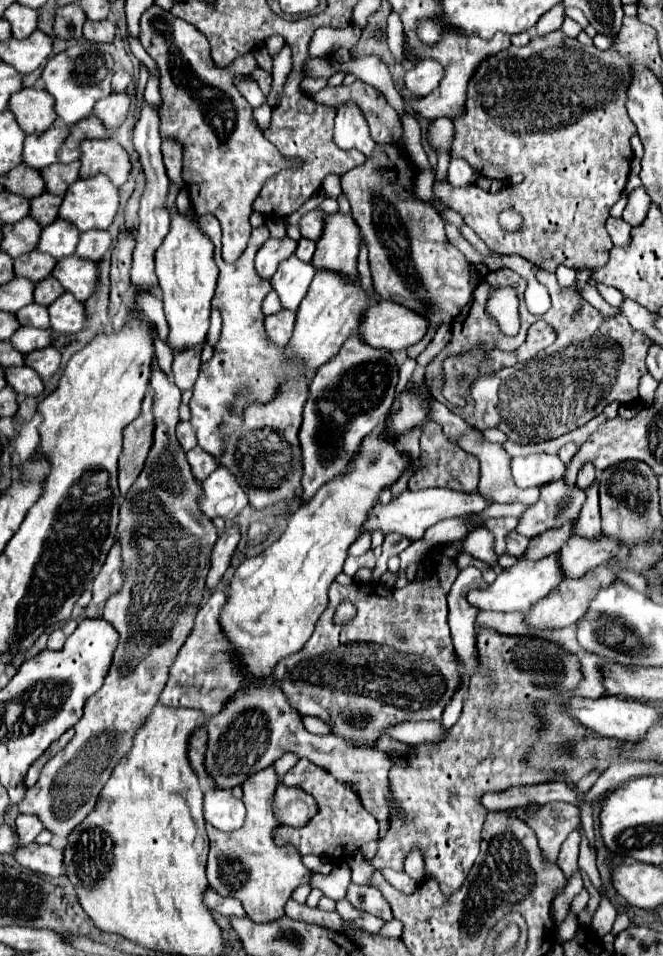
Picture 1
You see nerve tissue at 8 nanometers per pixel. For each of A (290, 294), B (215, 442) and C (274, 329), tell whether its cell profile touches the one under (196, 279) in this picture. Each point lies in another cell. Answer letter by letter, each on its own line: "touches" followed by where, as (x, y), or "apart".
A: apart
B: touches (213, 258)
C: apart

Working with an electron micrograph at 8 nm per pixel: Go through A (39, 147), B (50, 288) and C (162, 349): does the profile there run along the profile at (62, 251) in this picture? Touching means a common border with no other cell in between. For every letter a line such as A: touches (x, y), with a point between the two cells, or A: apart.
A: apart
B: apart
C: apart

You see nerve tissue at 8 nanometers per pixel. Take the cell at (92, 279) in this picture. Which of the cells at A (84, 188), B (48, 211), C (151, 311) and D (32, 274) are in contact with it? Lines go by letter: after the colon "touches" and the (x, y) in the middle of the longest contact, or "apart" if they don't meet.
A: apart
B: apart
C: apart
D: touches (53, 268)

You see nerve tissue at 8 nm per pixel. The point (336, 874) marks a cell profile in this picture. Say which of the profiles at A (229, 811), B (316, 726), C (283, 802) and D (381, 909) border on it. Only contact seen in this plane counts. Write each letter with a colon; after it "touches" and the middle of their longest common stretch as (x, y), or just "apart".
A: apart
B: apart
C: apart
D: touches (346, 889)

